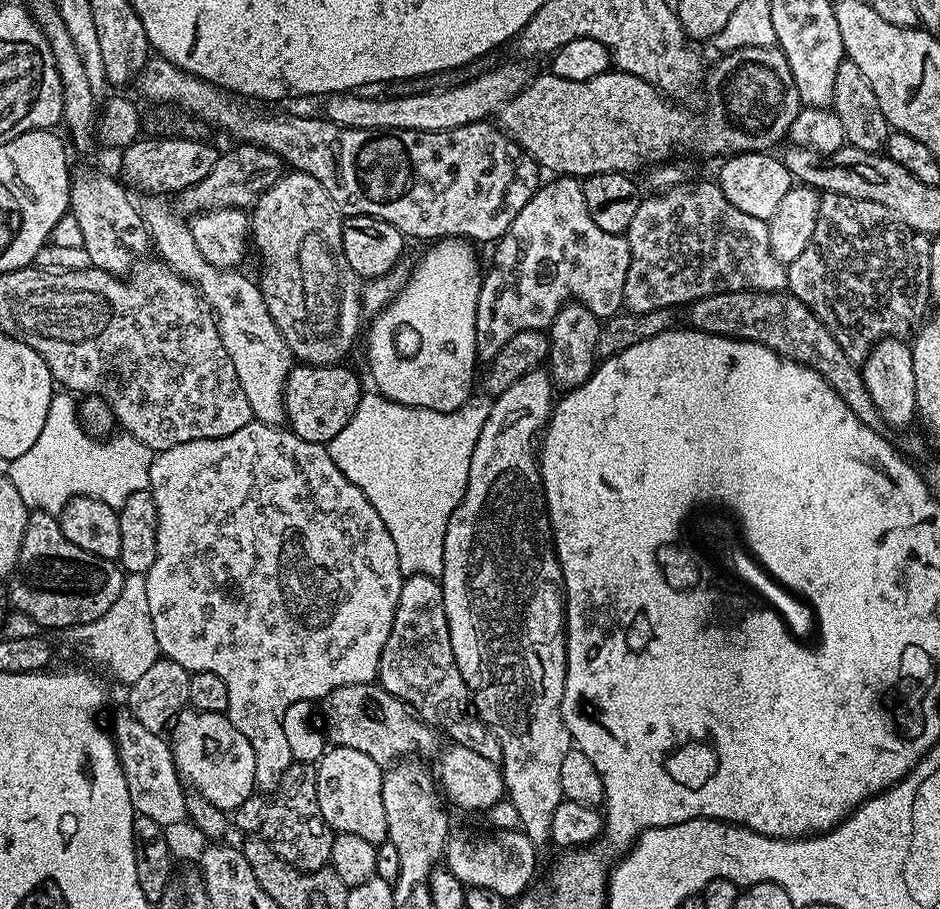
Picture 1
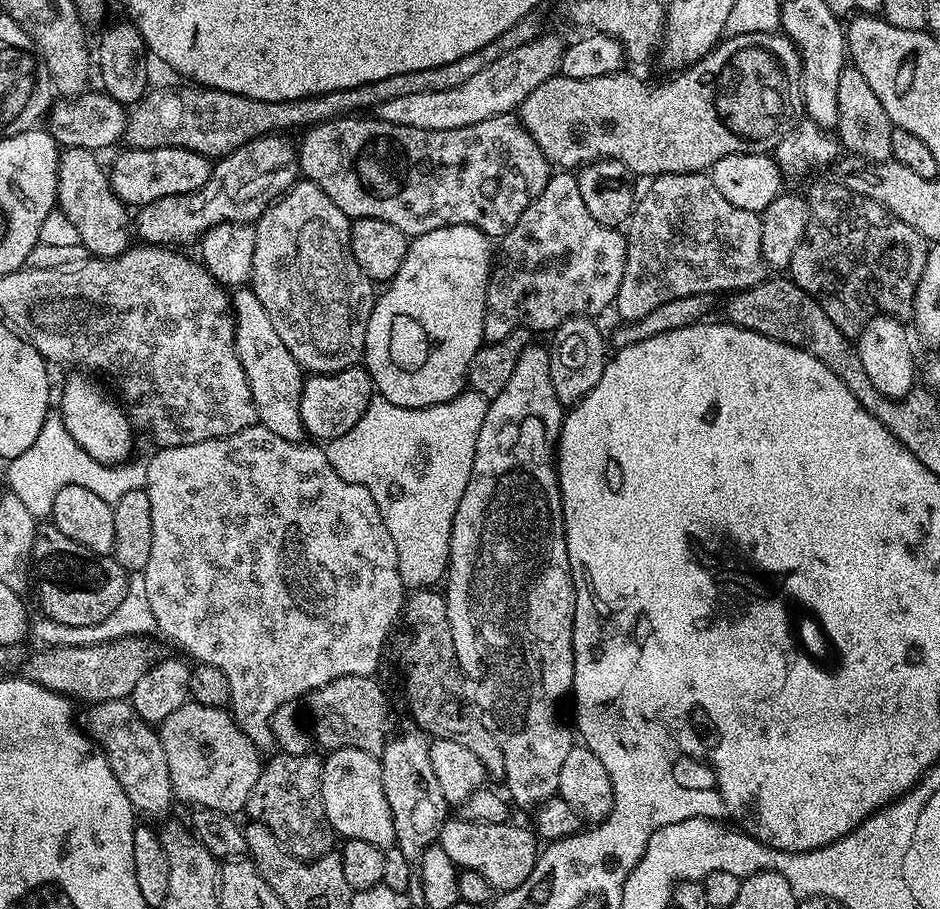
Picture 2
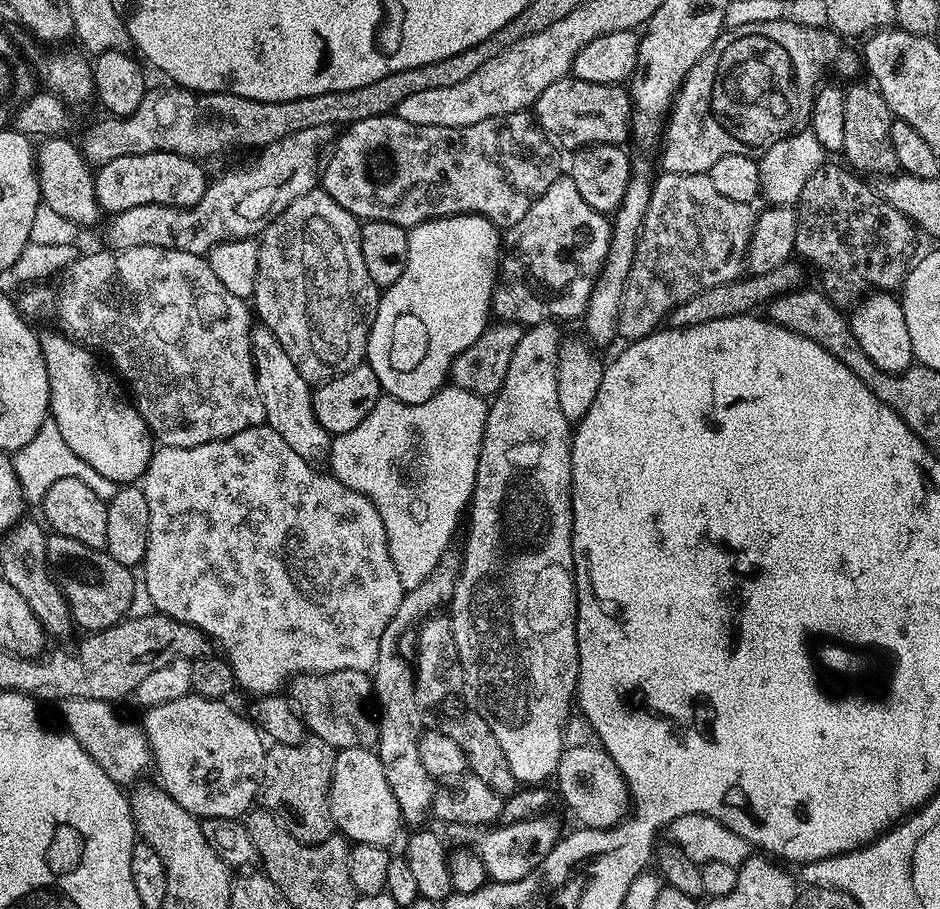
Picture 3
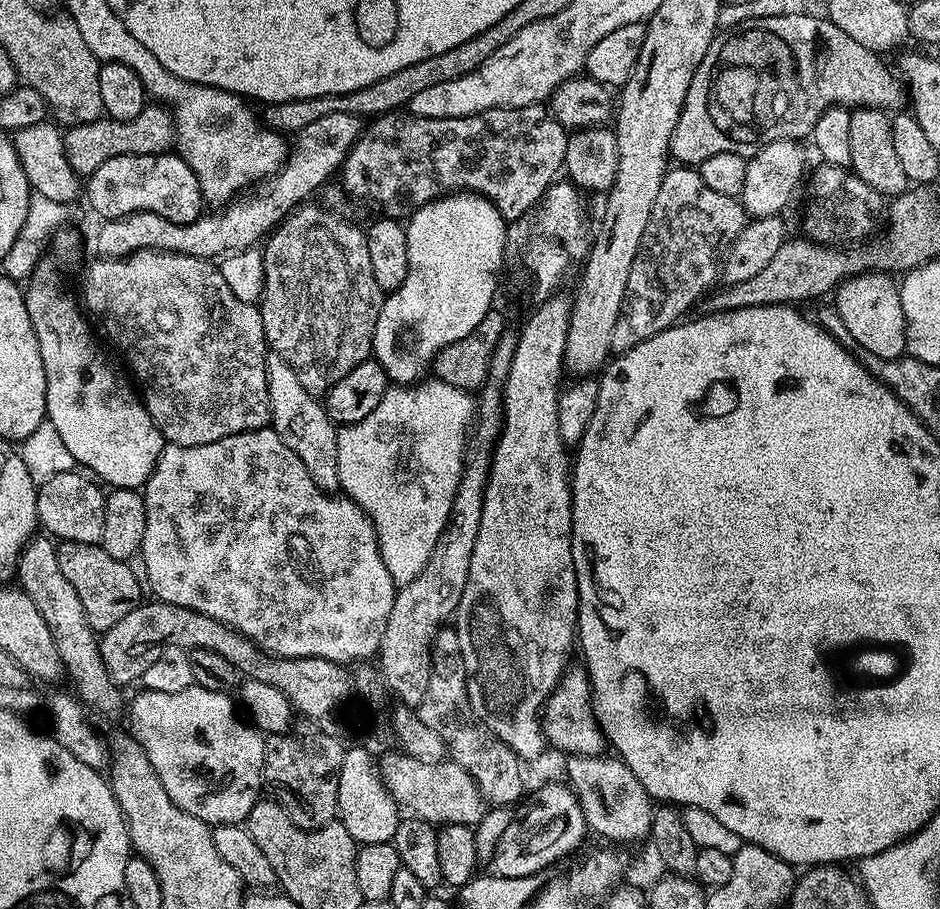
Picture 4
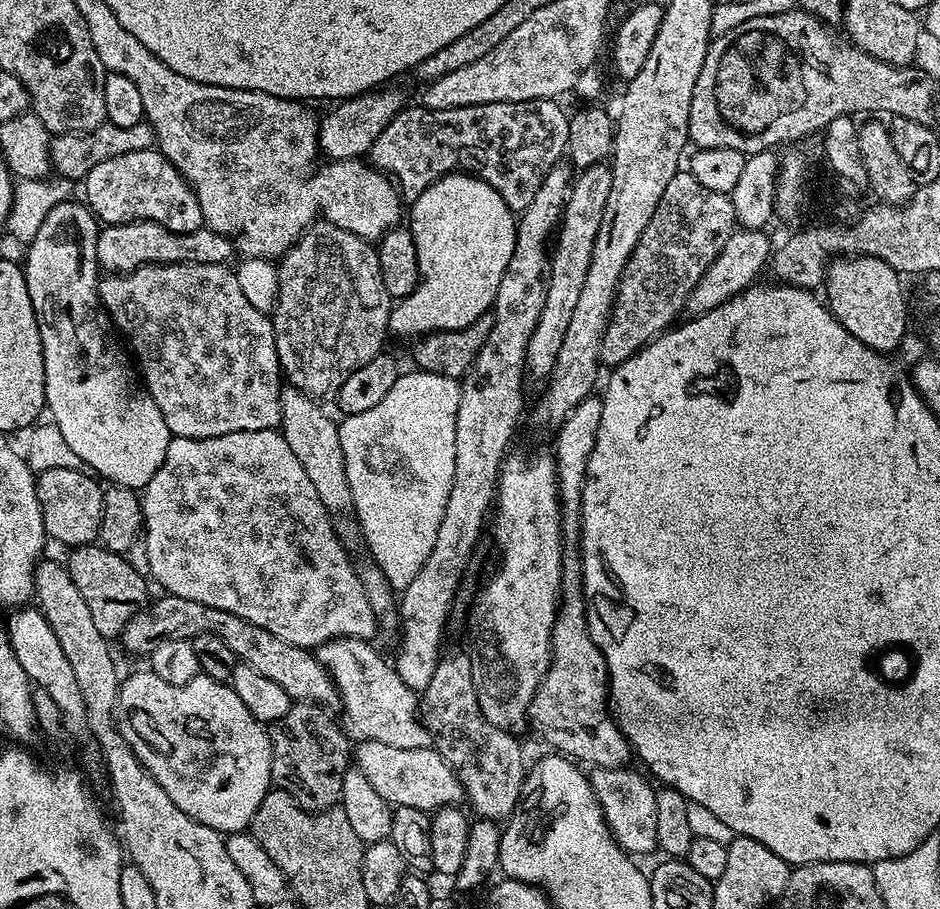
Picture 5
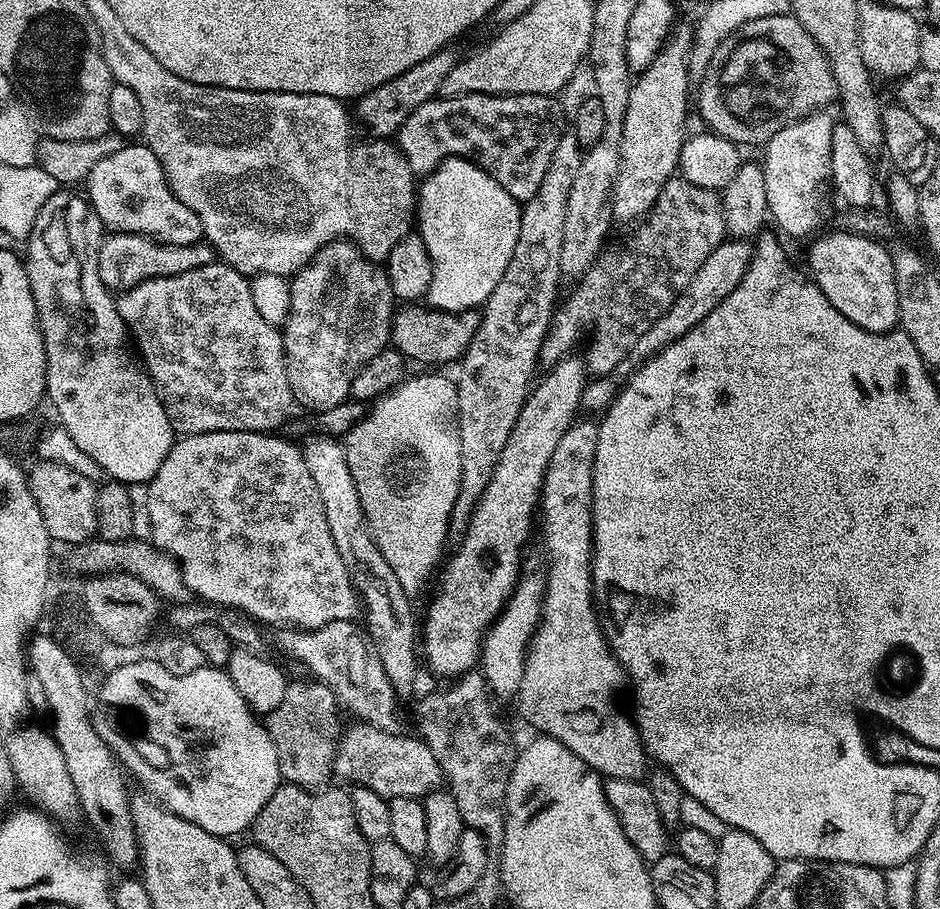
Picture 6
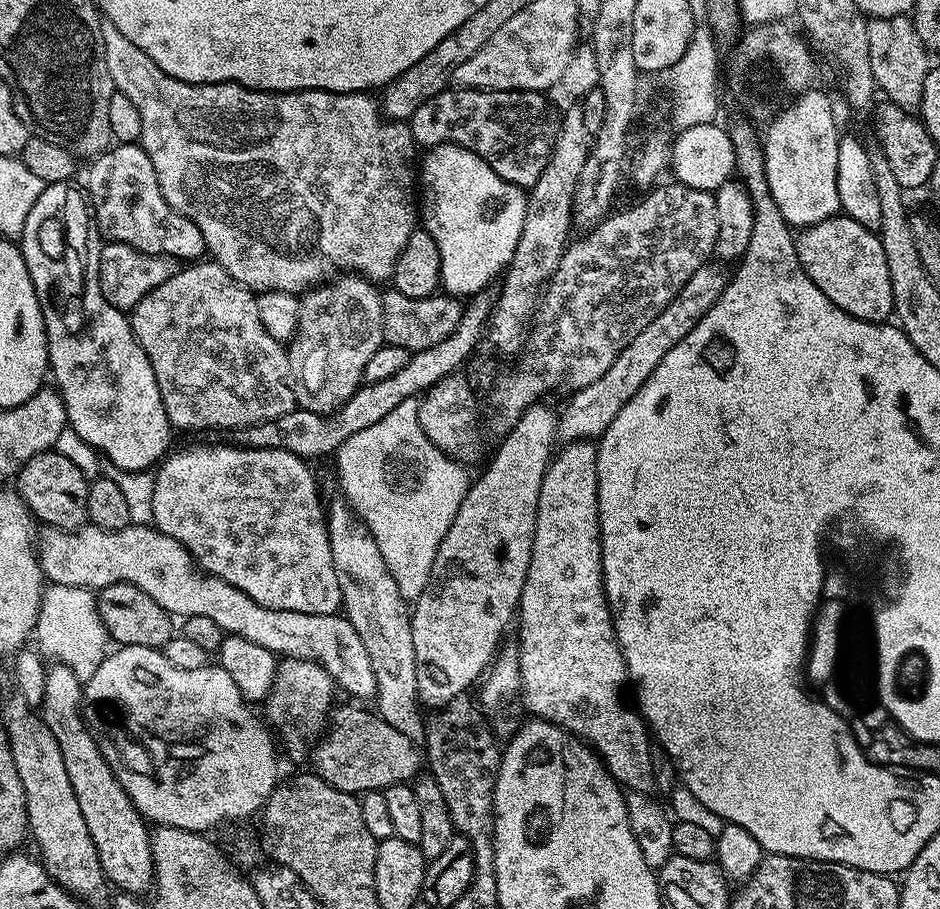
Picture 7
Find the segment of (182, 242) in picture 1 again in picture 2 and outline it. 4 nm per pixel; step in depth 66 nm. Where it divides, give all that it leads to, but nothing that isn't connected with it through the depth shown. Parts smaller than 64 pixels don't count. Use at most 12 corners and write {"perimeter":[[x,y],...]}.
{"perimeter":[[251,287],[233,291],[257,421],[299,444],[305,373]]}

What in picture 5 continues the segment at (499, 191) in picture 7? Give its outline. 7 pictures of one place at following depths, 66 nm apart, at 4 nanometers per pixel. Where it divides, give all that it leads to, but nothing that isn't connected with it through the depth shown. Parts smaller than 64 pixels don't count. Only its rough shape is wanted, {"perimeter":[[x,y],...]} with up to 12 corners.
{"perimeter":[[466,172],[406,220],[420,282],[393,337],[470,326],[495,305],[517,213]]}

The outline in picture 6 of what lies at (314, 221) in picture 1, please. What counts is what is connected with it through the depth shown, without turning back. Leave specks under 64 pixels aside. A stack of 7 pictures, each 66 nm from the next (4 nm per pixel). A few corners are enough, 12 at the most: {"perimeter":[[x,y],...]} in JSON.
{"perimeter":[[351,240],[290,280],[293,401],[319,414],[389,347],[385,271]]}

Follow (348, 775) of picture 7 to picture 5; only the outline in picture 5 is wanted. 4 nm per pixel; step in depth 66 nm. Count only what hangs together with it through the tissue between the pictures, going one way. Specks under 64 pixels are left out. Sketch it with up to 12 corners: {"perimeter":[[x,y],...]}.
{"perimeter":[[361,741],[357,771],[393,807],[434,812],[464,788],[435,748]]}

